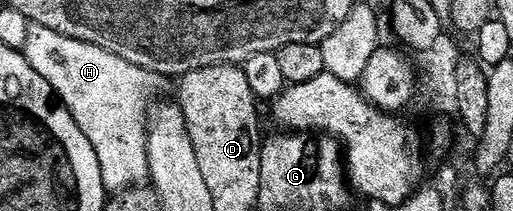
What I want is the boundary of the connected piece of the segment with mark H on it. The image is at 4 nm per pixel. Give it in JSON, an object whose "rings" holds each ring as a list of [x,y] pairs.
{"rings":[[[37,24],[30,26],[23,53],[30,66],[34,66],[34,70],[46,78],[57,101],[68,109],[74,122],[78,122],[82,134],[90,138],[90,146],[94,146],[94,154],[98,154],[98,166],[102,166],[105,189],[109,193],[119,194],[143,185],[149,179],[148,115],[150,105],[160,92],[161,77],[126,62],[126,58],[118,58],[118,54],[110,54],[110,50],[102,50],[102,46],[90,46],[90,42],[78,42],[74,38],[66,38],[66,34],[54,34],[54,30],[46,30],[46,26]]]}

